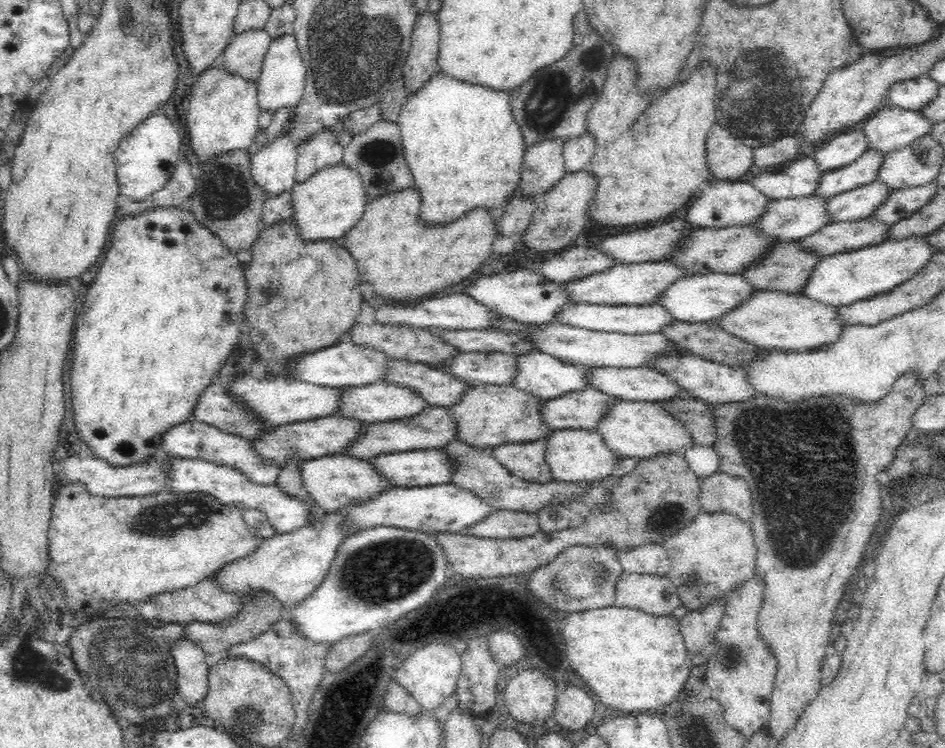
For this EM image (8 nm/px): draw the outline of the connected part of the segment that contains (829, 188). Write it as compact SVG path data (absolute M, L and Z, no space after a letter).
M871 148L854 162L836 170L825 171L815 194L833 197L874 182L885 154L886 152Z

